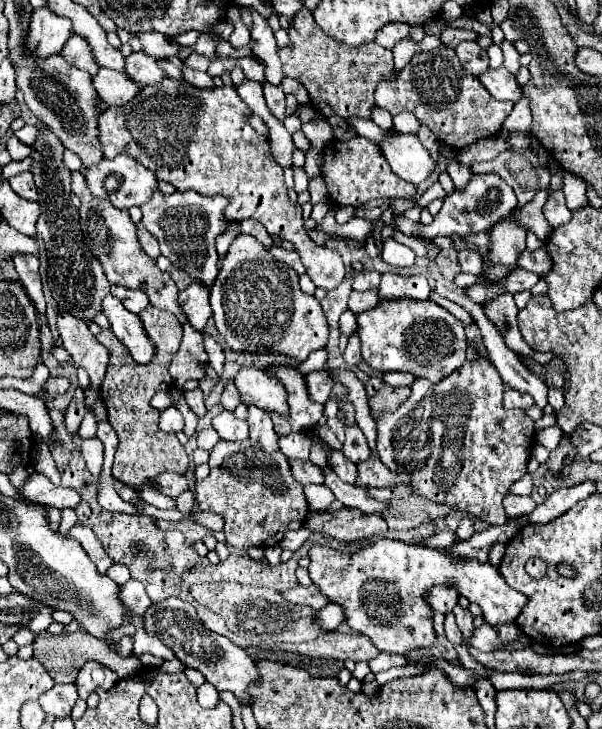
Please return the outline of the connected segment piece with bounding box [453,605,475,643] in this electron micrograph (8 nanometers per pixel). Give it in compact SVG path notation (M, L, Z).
M455 607L453 609L453 613L455 613L455 619L457 619L457 625L459 625L459 629L461 629L461 633L463 633L463 643L469 643L469 635L473 633L473 615L467 611L467 609L463 609L463 607Z

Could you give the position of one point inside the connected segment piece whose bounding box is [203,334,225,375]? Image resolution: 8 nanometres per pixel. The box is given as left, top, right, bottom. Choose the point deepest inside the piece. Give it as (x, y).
(216, 357)

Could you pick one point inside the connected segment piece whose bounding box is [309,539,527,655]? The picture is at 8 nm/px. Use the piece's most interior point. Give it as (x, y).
(382, 587)

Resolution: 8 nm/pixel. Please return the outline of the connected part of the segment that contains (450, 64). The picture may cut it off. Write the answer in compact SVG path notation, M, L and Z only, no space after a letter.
M445 47L415 53L413 59L397 73L395 81L381 81L381 85L377 85L375 103L391 115L403 111L415 113L417 119L427 125L443 145L455 151L479 139L497 135L505 117L513 111L513 103L493 99L477 77L461 69L461 61L455 51Z

